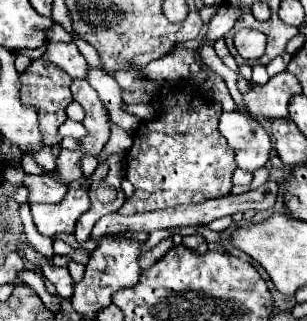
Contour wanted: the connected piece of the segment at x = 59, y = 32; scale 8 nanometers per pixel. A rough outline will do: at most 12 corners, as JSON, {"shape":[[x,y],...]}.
{"shape":[[60,23],[48,29],[48,41],[72,41]]}

